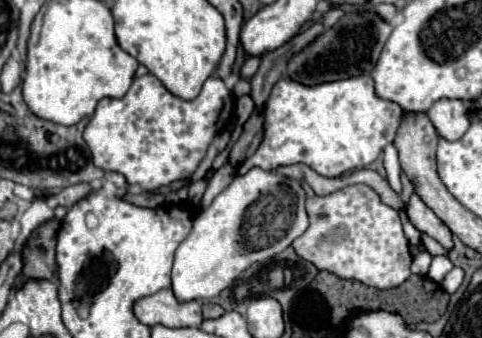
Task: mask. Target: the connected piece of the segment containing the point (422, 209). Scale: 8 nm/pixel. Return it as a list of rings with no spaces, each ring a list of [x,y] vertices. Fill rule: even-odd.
[[[412,195],[412,199],[410,199],[408,219],[410,219],[410,223],[412,223],[418,231],[428,233],[428,235],[434,237],[446,251],[452,251],[454,241],[452,241],[450,229],[436,217],[436,213],[434,213],[418,195]]]

